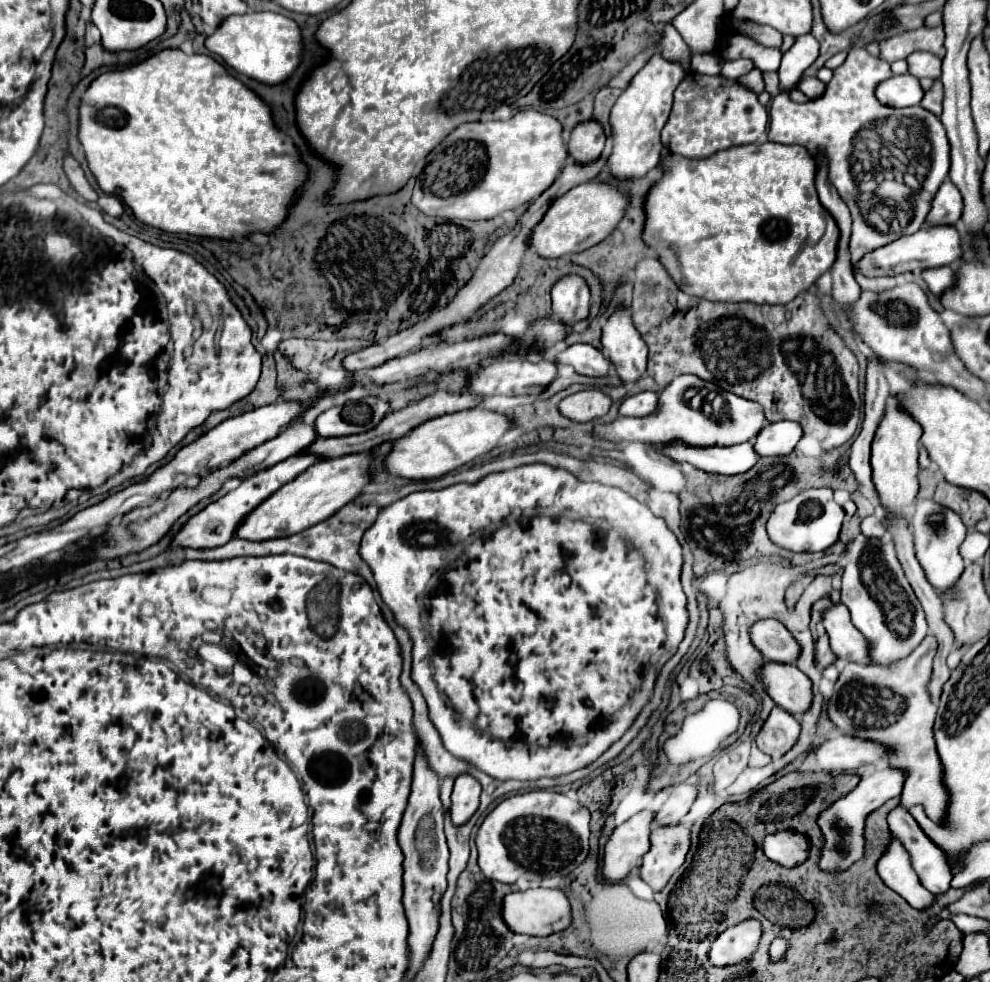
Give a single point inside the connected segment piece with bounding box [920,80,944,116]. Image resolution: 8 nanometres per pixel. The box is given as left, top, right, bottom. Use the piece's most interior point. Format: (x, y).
(932, 100)

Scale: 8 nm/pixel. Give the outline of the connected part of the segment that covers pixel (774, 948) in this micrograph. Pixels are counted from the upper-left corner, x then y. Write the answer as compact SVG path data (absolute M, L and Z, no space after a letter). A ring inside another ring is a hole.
M778 936L774 938L774 942L770 944L770 962L780 962L788 952L788 940Z

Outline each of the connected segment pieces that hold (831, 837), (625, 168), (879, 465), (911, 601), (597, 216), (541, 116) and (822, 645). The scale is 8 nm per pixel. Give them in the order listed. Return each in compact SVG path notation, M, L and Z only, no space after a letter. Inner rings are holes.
M882 768L876 770L870 776L864 776L860 780L860 784L852 790L852 794L846 794L844 798L840 798L838 802L834 802L828 810L824 810L818 818L820 830L824 834L824 850L822 850L822 858L820 858L820 868L826 872L834 872L834 870L846 870L848 866L852 866L858 858L862 858L864 854L864 818L880 808L886 800L896 798L902 794L904 788L904 770L900 768Z
M656 52L646 62L646 66L632 78L630 86L622 92L610 114L616 140L608 162L612 166L614 176L620 178L644 176L648 170L652 170L658 164L662 156L660 132L672 110L672 94L678 82L686 78L686 74L688 70L680 62L670 62L662 56L662 52Z
M892 398L892 402L886 404L884 416L882 416L882 420L878 424L878 430L876 430L876 436L872 440L872 470L874 470L874 478L872 480L874 480L874 486L878 490L880 504L890 514L900 514L900 508L912 504L916 494L918 494L916 474L918 474L918 442L920 442L920 436L922 436L922 426L900 406L898 398Z
M856 536L846 544L844 554L848 556L848 564L842 570L842 604L848 606L852 624L866 636L872 662L890 664L904 658L928 634L928 624L924 610L896 558L894 544L890 540ZM898 626L906 628L906 636L896 632Z
M592 180L588 184L580 184L562 198L552 202L550 210L544 214L542 222L532 230L530 246L544 258L560 258L564 254L582 252L598 242L602 242L624 218L630 198L616 184Z
M520 110L510 120L462 124L428 154L426 166L416 178L412 204L428 216L434 214L462 220L490 220L506 210L530 204L548 186L552 186L568 158L566 148L568 146L562 138L562 124L554 116L536 110Z
M822 634L816 642L816 660L818 660L820 666L828 666L828 664L836 662L836 656L832 654L832 650L828 646L828 636L826 634Z

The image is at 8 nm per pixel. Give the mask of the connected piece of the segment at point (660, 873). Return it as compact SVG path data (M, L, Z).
M692 822L656 826L652 830L652 848L642 858L640 876L654 892L660 892L672 874L684 864L686 854L690 852L690 832Z

